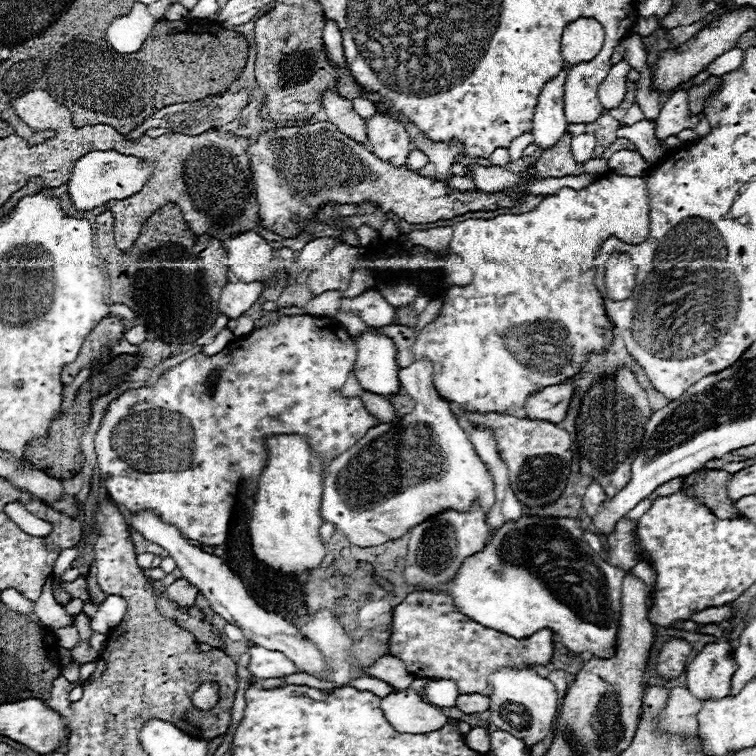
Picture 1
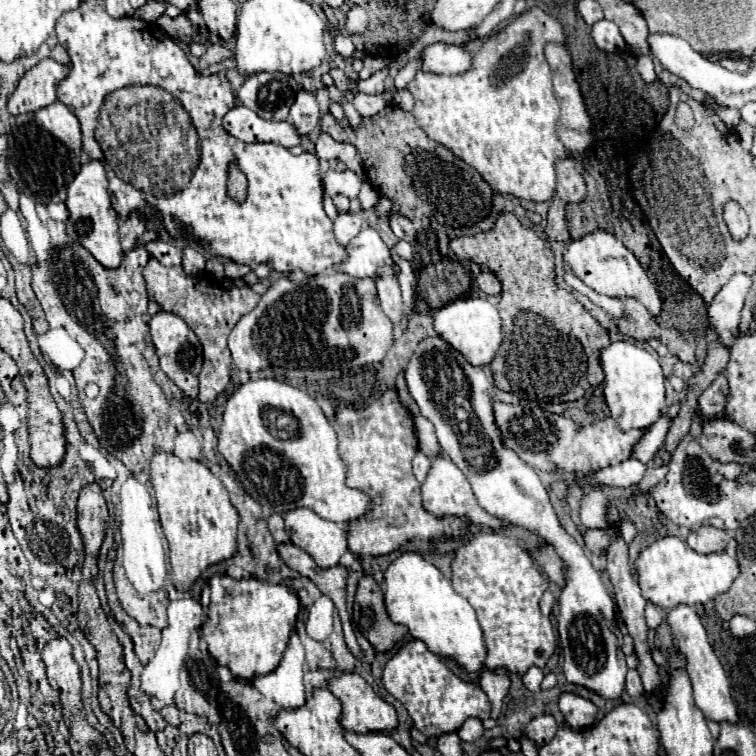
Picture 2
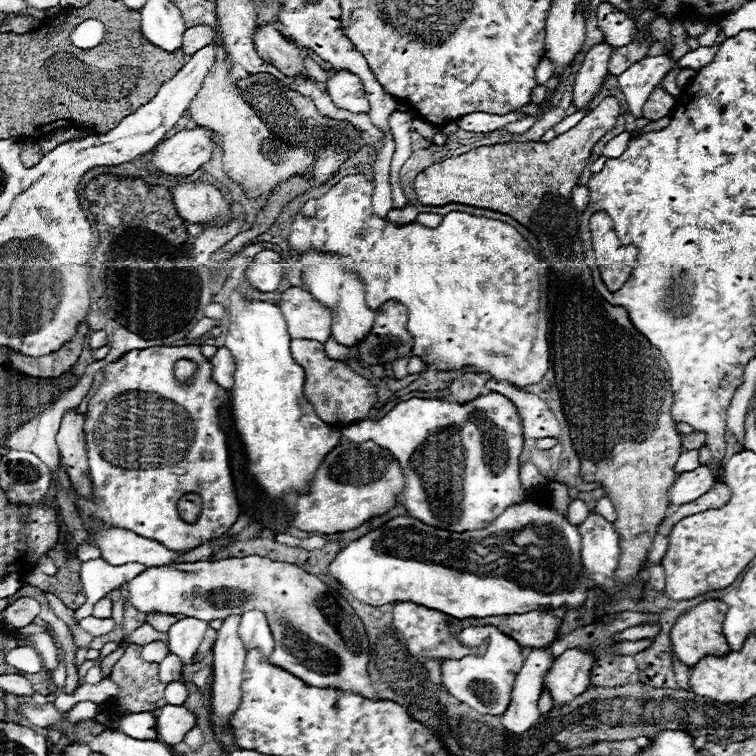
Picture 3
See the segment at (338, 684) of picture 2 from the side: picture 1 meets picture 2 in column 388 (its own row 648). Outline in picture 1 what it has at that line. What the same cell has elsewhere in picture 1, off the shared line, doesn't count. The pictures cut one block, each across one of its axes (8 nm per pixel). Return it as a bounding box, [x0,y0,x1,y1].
[686,642,736,700]

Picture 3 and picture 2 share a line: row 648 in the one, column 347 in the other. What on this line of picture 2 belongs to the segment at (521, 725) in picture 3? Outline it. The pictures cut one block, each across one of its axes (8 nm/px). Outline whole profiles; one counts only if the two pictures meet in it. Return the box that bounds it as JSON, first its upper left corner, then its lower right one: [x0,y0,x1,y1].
[284,508,348,568]

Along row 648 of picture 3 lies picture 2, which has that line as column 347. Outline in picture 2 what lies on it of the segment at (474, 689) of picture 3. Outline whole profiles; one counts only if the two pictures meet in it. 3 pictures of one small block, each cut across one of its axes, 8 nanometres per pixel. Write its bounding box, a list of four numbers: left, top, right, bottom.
[218,380,372,524]

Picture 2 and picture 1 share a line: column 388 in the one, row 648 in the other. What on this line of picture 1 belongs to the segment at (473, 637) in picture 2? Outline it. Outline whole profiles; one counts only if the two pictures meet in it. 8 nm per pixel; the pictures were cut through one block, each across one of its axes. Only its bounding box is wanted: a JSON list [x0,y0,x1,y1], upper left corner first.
[446,516,626,658]

